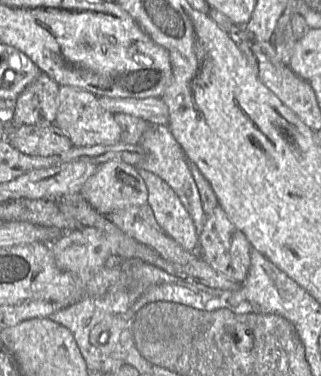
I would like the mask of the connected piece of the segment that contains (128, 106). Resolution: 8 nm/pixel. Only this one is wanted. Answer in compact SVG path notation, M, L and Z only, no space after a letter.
M98 97L100 105L111 113L140 117L151 124L168 124L169 110L161 97L111 98Z

